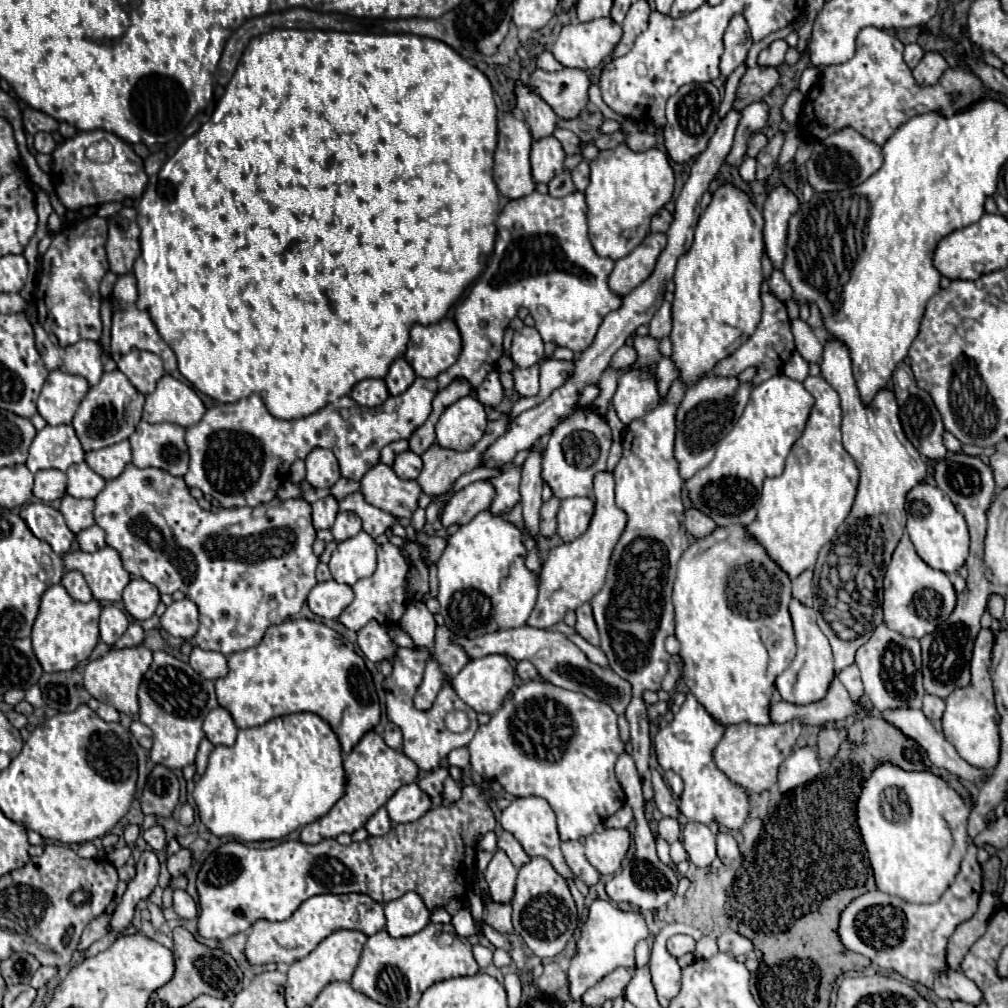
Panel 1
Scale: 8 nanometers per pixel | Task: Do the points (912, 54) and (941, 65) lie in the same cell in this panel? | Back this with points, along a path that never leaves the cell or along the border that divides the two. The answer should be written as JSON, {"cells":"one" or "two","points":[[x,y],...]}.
{"cells":"two","points":[[912,70],[914,70],[914,67],[916,67],[916,65],[918,65],[918,63],[922,60],[922,57],[925,53]]}

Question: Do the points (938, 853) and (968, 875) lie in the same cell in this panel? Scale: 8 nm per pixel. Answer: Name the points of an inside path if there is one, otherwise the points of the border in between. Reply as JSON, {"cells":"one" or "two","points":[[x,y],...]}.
{"cells":"two","points":[[877,888],[888,895],[901,897],[904,901],[910,903],[935,903],[940,900],[946,889],[954,882],[969,844],[972,843]]}

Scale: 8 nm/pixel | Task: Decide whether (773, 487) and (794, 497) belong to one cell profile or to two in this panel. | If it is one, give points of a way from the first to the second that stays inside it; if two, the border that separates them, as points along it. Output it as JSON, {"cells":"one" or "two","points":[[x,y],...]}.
{"cells":"one","points":[[783,493]]}

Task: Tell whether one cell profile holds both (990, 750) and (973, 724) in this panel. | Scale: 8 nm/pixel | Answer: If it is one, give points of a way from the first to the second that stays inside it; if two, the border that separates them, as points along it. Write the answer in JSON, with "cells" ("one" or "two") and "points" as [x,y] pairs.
{"cells":"one","points":[[984,737]]}

